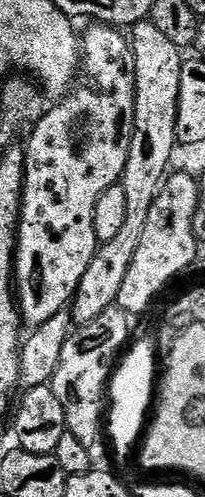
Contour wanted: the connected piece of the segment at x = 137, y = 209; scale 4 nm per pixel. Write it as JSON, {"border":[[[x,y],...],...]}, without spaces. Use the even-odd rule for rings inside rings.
{"border":[[[150,19],[137,22],[131,27],[130,39],[136,60],[134,131],[132,144],[128,148],[128,164],[124,164],[120,183],[128,199],[128,217],[114,239],[99,245],[92,264],[88,264],[88,272],[84,272],[80,280],[78,291],[72,299],[72,318],[78,324],[96,320],[100,312],[117,303],[120,287],[123,286],[124,276],[128,272],[128,264],[132,264],[132,256],[136,248],[140,248],[140,236],[144,236],[148,212],[152,212],[158,189],[168,177],[170,161],[174,158],[174,146],[179,145],[178,101],[183,51]]]}

